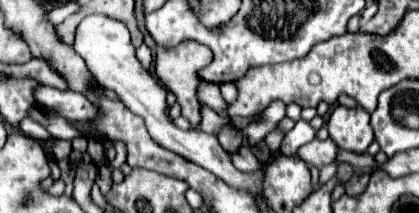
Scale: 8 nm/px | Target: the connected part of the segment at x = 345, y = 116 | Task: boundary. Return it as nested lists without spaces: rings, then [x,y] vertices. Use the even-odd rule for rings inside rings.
[[[336,105],[328,119],[330,139],[346,151],[366,153],[368,145],[374,141],[374,133],[370,127],[370,113],[362,107],[348,109]]]

